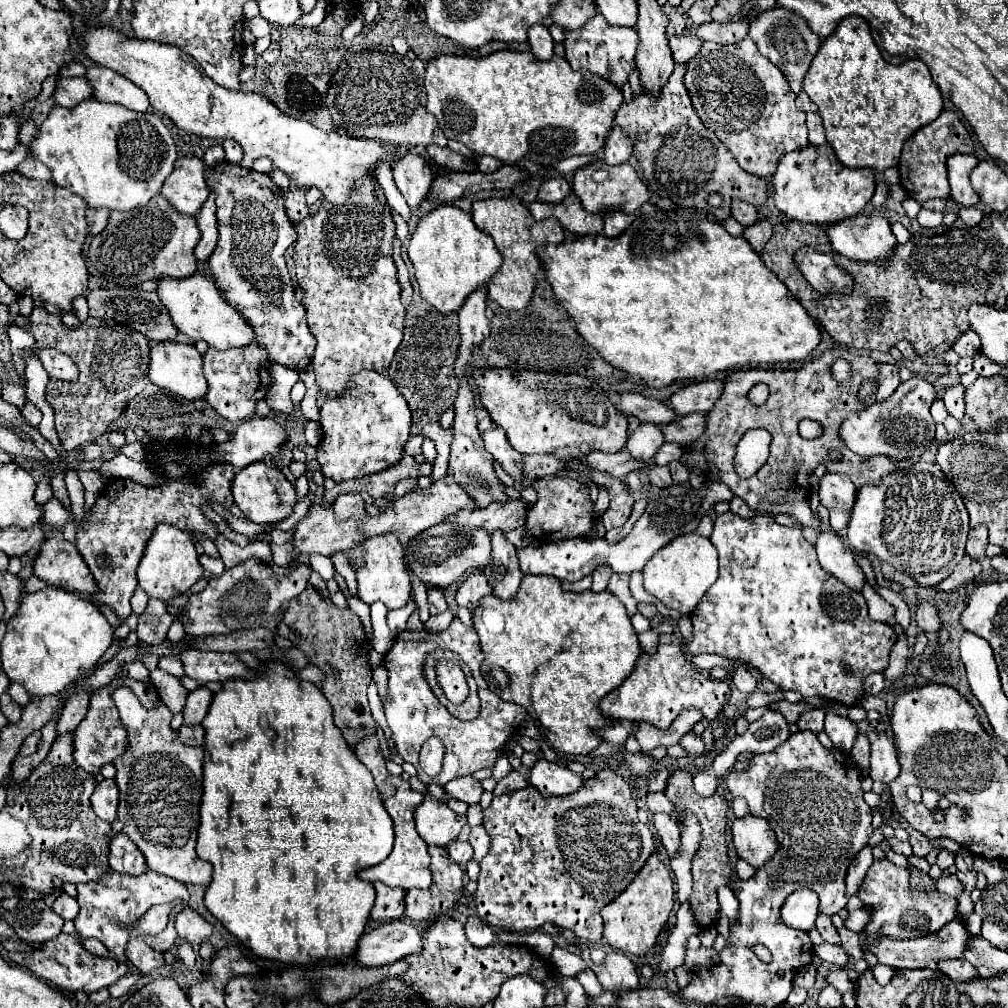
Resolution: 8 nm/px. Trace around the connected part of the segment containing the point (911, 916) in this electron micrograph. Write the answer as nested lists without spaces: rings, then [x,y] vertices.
[[[875,861],[865,875],[863,889],[857,893],[857,897],[873,911],[873,919],[867,925],[867,933],[871,935],[889,935],[897,939],[911,939],[911,937],[921,937],[923,933],[934,933],[941,929],[949,921],[955,919],[955,907],[957,901],[947,897],[947,895],[919,895],[919,897],[909,897],[909,895],[897,895],[897,891],[909,891],[909,869],[897,867],[891,861]]]

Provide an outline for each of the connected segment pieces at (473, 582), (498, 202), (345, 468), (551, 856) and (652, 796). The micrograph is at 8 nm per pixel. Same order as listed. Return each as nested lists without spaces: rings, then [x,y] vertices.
[[[471,575],[457,589],[455,601],[459,607],[467,607],[473,611],[479,605],[479,599],[483,599],[487,595],[493,595],[493,589],[489,587],[485,575]]]
[[[507,197],[507,199],[483,199],[473,203],[473,221],[475,225],[483,231],[489,233],[503,257],[503,265],[499,273],[491,279],[489,283],[489,299],[499,303],[503,309],[521,309],[525,311],[535,283],[537,283],[537,271],[543,267],[543,261],[537,257],[537,249],[543,245],[561,245],[565,241],[563,227],[555,219],[545,219],[545,221],[535,221],[527,207],[517,199],[517,197]]]
[[[363,371],[341,397],[329,399],[321,407],[323,441],[317,447],[317,461],[325,477],[335,483],[381,473],[397,465],[409,439],[411,411],[397,387],[375,371]]]
[[[599,771],[567,797],[543,797],[535,787],[503,793],[493,799],[483,815],[483,825],[491,835],[491,849],[481,861],[479,887],[473,893],[473,901],[483,923],[497,931],[527,933],[543,923],[553,923],[573,931],[581,941],[601,941],[603,919],[599,911],[625,891],[655,849],[651,831],[637,819],[631,787],[613,771]]]
[[[649,793],[647,795],[647,807],[651,811],[665,811],[665,813],[673,811],[673,803],[665,797],[665,793]]]

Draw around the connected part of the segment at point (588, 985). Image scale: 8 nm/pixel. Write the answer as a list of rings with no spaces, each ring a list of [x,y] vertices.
[[[591,969],[581,971],[581,973],[577,975],[577,979],[579,979],[579,983],[585,983],[585,991],[587,991],[587,995],[591,995],[591,997],[599,997],[601,993],[605,993],[603,985],[599,983],[597,975],[595,975]]]

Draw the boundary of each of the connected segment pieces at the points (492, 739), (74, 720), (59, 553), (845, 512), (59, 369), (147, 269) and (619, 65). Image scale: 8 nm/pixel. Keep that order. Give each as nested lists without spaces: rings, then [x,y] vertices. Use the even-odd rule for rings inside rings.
[[[457,617],[451,621],[449,629],[439,633],[439,643],[433,639],[429,631],[403,631],[397,635],[393,647],[385,655],[385,667],[389,671],[389,693],[383,701],[383,711],[387,717],[387,725],[393,731],[393,739],[397,745],[397,751],[401,753],[403,761],[409,761],[417,767],[417,775],[427,785],[447,785],[447,781],[455,777],[469,775],[483,767],[493,767],[497,755],[505,747],[511,733],[525,721],[527,711],[521,705],[503,701],[499,695],[489,691],[483,675],[481,675],[481,663],[483,663],[483,651],[479,649],[479,637],[473,629],[467,629]],[[437,649],[449,649],[455,651],[467,667],[471,667],[471,673],[479,685],[479,699],[481,699],[481,711],[479,717],[473,721],[461,721],[453,717],[447,707],[439,703],[435,693],[431,691],[425,675],[423,675],[423,661],[431,651]],[[429,737],[439,737],[445,745],[445,757],[443,757],[443,769],[439,775],[429,777],[419,767],[419,749],[423,741]]]
[[[79,693],[65,703],[65,707],[61,709],[59,721],[55,725],[57,737],[61,737],[63,733],[73,733],[75,731],[75,727],[81,723],[81,719],[87,713],[87,705],[89,705],[89,693]]]
[[[63,535],[49,537],[43,543],[39,557],[35,559],[35,575],[49,585],[65,587],[67,591],[91,595],[99,591],[81,553],[71,541],[65,541]]]
[[[827,473],[819,483],[819,499],[829,509],[829,523],[835,531],[847,527],[851,517],[853,501],[857,497],[857,487],[851,483],[849,477],[841,473]]]
[[[43,347],[43,349],[37,349],[37,357],[43,363],[43,367],[51,379],[75,381],[77,365],[69,355],[61,353],[53,347]]]
[[[163,195],[153,197],[149,205],[131,213],[113,211],[111,217],[107,209],[87,207],[87,225],[93,235],[93,241],[89,245],[89,263],[93,267],[119,267],[119,281],[115,279],[115,283],[111,285],[127,289],[137,287],[149,279],[163,279],[167,275],[175,275],[175,279],[181,279],[193,275],[197,269],[193,249],[201,233],[197,229],[195,217],[177,213]]]
[[[595,15],[577,31],[565,31],[565,59],[569,61],[573,71],[587,69],[589,73],[607,79],[619,89],[629,81],[629,75],[635,71],[637,47],[639,35],[635,33],[635,29],[607,25],[607,19],[603,15]]]

